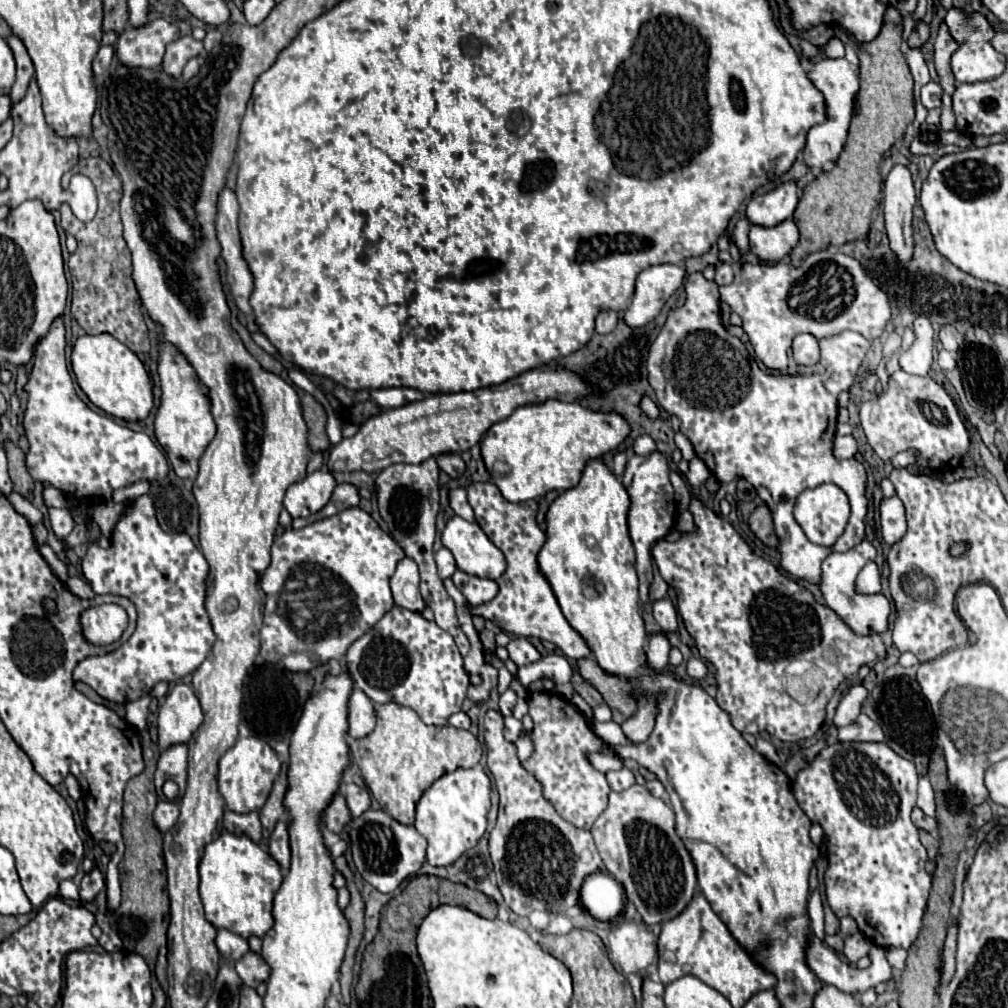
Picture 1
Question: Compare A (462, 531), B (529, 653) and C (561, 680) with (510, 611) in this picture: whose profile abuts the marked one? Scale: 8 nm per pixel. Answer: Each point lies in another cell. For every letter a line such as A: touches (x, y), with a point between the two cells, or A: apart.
A: touches (492, 542)
B: touches (520, 636)
C: touches (565, 656)

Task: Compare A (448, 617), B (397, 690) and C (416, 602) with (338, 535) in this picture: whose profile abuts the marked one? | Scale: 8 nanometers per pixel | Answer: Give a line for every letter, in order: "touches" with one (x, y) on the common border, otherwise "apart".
A: touches (394, 540)
B: touches (366, 631)
C: touches (391, 578)

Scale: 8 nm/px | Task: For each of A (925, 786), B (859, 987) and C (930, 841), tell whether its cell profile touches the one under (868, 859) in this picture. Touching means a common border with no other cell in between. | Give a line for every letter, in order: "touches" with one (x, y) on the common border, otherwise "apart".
A: touches (916, 791)
B: touches (878, 945)
C: touches (922, 844)

